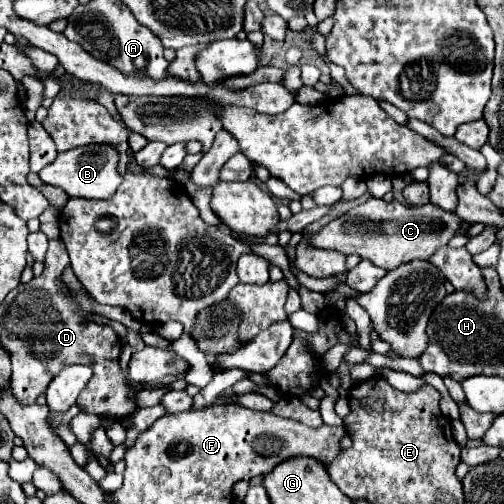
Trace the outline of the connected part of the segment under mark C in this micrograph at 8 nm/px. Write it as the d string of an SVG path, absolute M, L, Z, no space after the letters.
M368 199L364 205L352 207L348 213L336 217L318 235L310 237L314 247L334 249L344 255L356 253L362 259L372 261L374 265L390 271L414 259L430 259L440 245L446 245L450 237L460 229L462 221L444 209L434 209L432 203L412 209L412 205L402 203L384 203L378 199Z

